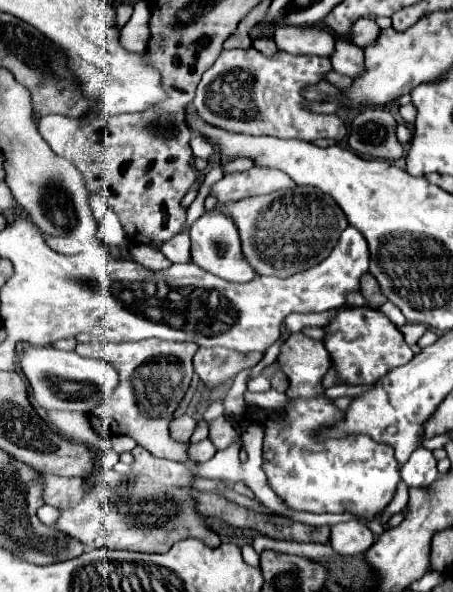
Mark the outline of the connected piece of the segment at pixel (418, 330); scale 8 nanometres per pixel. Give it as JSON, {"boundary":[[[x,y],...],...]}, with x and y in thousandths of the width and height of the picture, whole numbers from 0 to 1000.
{"boundary":[[[890,549],[890,552],[885,552],[885,563],[894,566],[894,573],[898,573],[903,579],[916,579],[916,576],[938,563],[938,556],[943,556],[943,552],[934,552],[934,549]]]}

